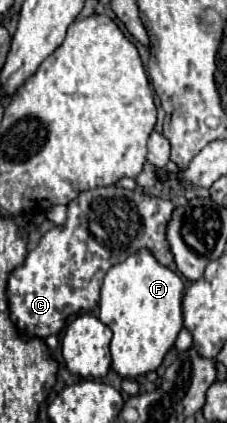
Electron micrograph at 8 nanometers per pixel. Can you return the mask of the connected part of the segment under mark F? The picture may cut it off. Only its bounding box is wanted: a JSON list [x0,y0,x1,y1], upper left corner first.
[98,249,182,379]

